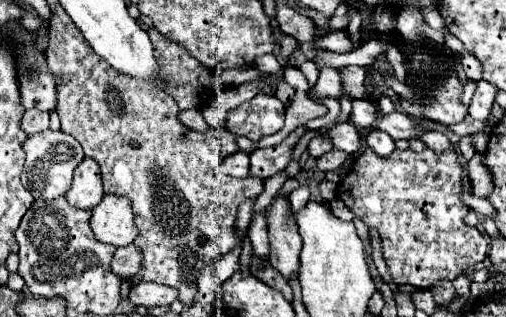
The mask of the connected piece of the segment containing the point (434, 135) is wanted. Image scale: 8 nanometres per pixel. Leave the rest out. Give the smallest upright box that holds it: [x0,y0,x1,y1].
[423,132,453,152]

